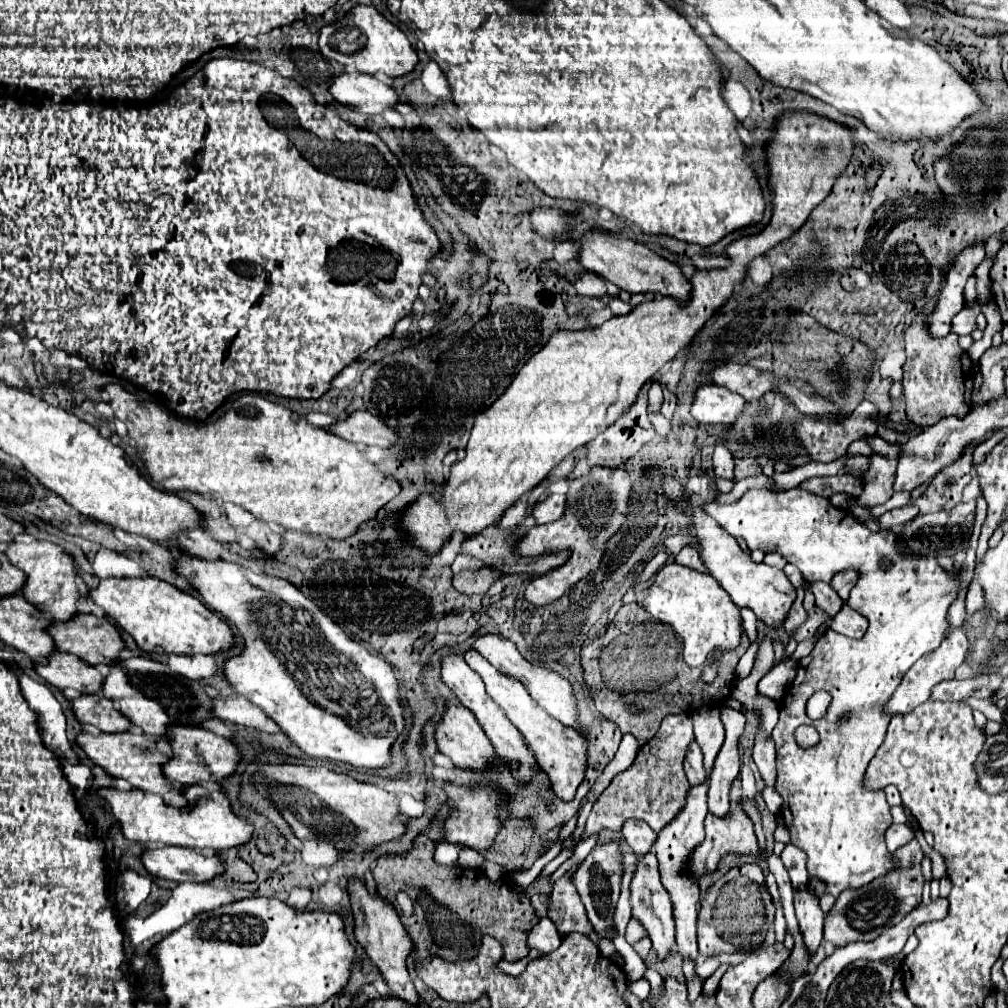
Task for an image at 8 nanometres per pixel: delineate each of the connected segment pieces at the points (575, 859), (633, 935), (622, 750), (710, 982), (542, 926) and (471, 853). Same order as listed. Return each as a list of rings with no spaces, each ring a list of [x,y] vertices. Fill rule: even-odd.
[[[598,833],[592,834],[587,839],[580,842],[575,848],[575,853],[567,860],[563,865],[561,865],[553,875],[549,878],[549,885],[553,888],[555,881],[563,876],[575,863],[579,863],[579,861],[583,861],[587,855],[591,852],[591,850],[595,847],[598,839]]]
[[[631,919],[629,921],[629,925],[627,925],[627,933],[625,933],[625,939],[627,939],[627,943],[637,943],[641,937],[645,937],[647,935],[647,931],[643,929],[643,925],[637,921],[637,919]]]
[[[623,735],[623,741],[619,745],[619,751],[615,753],[613,761],[607,765],[605,771],[623,771],[623,769],[627,769],[635,761],[637,751],[639,751],[637,739],[633,735]]]
[[[721,964],[717,971],[707,978],[703,983],[703,993],[706,995],[711,995],[716,992],[715,989],[718,989],[719,987],[719,981],[721,980],[721,977],[723,976],[723,973],[728,969],[730,965],[729,964]]]
[[[543,917],[529,935],[529,947],[533,951],[539,951],[539,953],[547,955],[547,953],[555,951],[559,945],[561,945],[561,937],[559,937],[555,925],[551,923],[551,919]]]
[[[462,848],[459,852],[459,863],[463,868],[480,868],[484,858],[475,850]]]

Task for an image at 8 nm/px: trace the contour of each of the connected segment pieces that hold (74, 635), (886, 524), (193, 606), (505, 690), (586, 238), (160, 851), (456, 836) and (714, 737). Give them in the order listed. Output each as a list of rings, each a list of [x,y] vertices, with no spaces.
[[[75,615],[71,621],[65,623],[55,623],[49,629],[49,635],[55,639],[55,645],[59,651],[67,651],[77,655],[79,659],[91,663],[91,665],[111,665],[111,661],[119,661],[121,651],[125,649],[125,641],[121,639],[121,633],[109,619],[99,619],[95,615]]]
[[[915,505],[913,507],[899,507],[893,511],[887,511],[883,517],[879,517],[879,521],[881,521],[883,529],[889,529],[895,525],[903,525],[907,521],[913,521],[917,515],[919,515],[919,509]]]
[[[155,577],[149,579],[101,579],[99,587],[95,591],[89,591],[89,599],[93,603],[101,605],[105,609],[105,615],[111,617],[125,633],[129,633],[135,643],[145,653],[177,653],[177,655],[215,655],[223,653],[235,647],[235,635],[225,619],[221,619],[217,613],[207,609],[197,597],[177,589],[175,585],[169,585],[165,581],[159,581]]]
[[[475,649],[465,653],[465,661],[477,675],[481,675],[491,699],[505,711],[507,719],[523,733],[529,747],[535,751],[543,771],[551,781],[553,793],[565,803],[573,801],[577,787],[583,783],[589,759],[585,737],[579,735],[575,729],[569,729],[563,723],[555,721],[543,707],[537,705],[535,699],[529,697],[529,693],[523,689],[523,685],[519,685],[519,681],[511,681],[509,677],[503,677],[503,673],[497,673],[497,669],[487,659],[483,659]]]
[[[585,233],[581,239],[581,265],[609,283],[615,283],[619,289],[629,293],[655,293],[673,297],[679,303],[687,303],[691,295],[691,283],[683,275],[681,267],[667,261],[663,255],[651,251],[647,245],[641,245],[627,237],[617,237],[609,233]]]
[[[187,847],[147,849],[143,853],[143,865],[153,877],[171,879],[177,883],[183,881],[207,883],[225,871],[225,865],[217,855],[205,857]]]
[[[445,783],[445,791],[447,791],[449,799],[457,801],[457,809],[445,821],[447,841],[449,843],[459,843],[459,845],[469,845],[473,849],[487,849],[487,847],[491,847],[495,835],[501,831],[501,823],[507,819],[507,813],[499,807],[501,795],[495,789],[489,789],[489,787],[467,789],[467,787],[451,785],[451,783]]]
[[[705,705],[693,713],[695,741],[699,743],[703,753],[705,771],[711,773],[715,757],[725,741],[725,729],[721,723],[721,707]]]

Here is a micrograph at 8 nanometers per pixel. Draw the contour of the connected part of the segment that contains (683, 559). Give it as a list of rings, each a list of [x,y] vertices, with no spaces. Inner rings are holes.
[[[685,545],[677,555],[675,555],[675,561],[679,565],[687,565],[687,567],[693,567],[697,571],[701,571],[701,559],[699,559],[699,553],[691,547],[691,545]]]

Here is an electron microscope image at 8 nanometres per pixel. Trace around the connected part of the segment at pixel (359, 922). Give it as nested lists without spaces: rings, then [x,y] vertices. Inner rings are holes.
[[[359,879],[349,881],[349,897],[351,897],[353,917],[355,917],[355,939],[357,939],[357,943],[363,945],[367,955],[379,967],[379,971],[381,971],[383,979],[387,981],[389,989],[399,999],[403,999],[403,1001],[407,1001],[411,1005],[417,1005],[419,995],[417,995],[417,991],[413,987],[409,971],[407,971],[407,957],[415,951],[415,945],[413,945],[409,933],[405,931],[403,923],[399,921],[397,911],[385,899],[371,897],[369,891],[365,889],[365,885]]]

